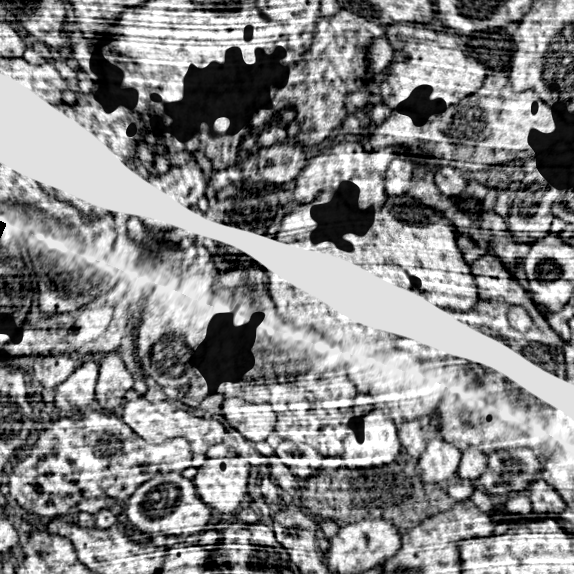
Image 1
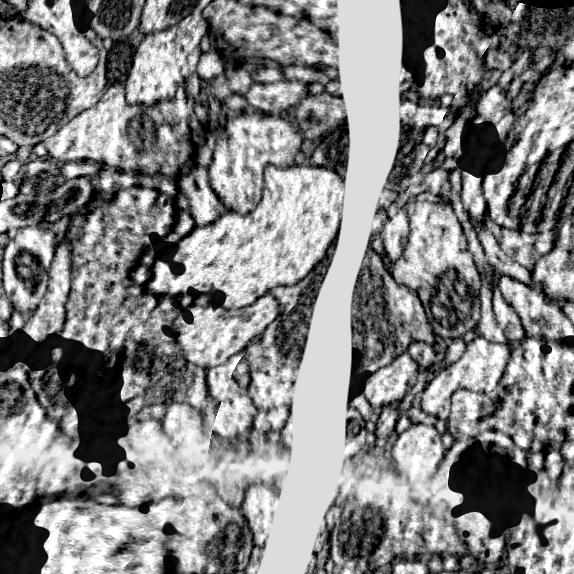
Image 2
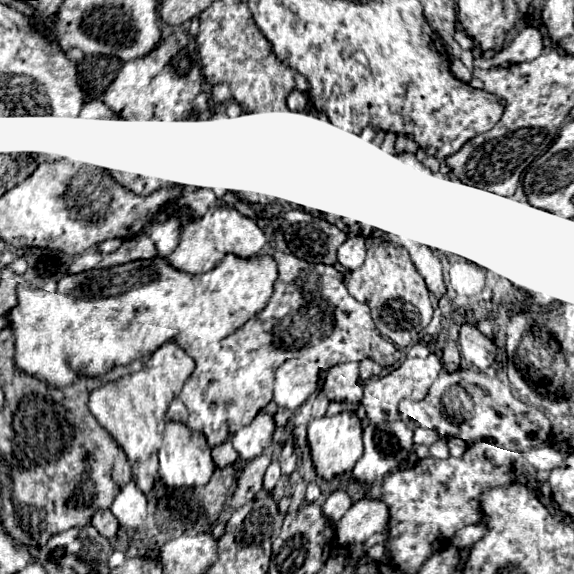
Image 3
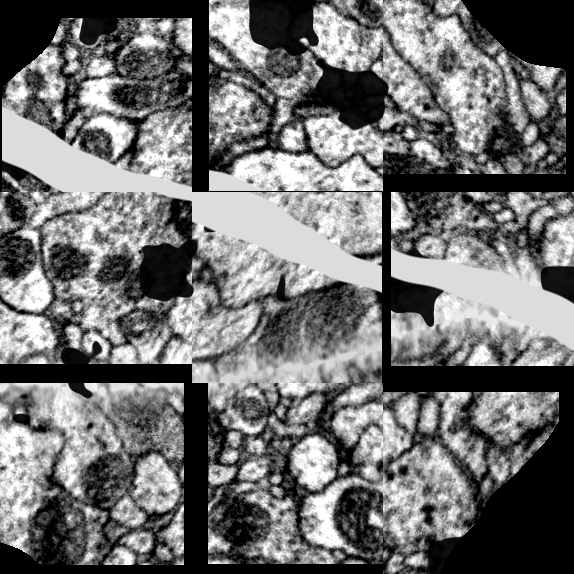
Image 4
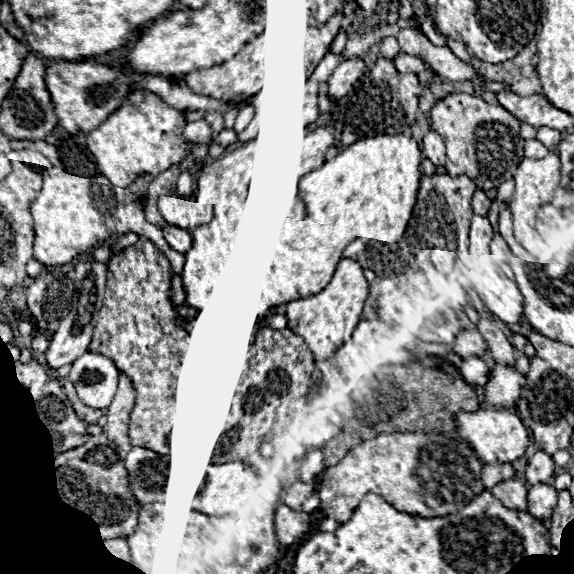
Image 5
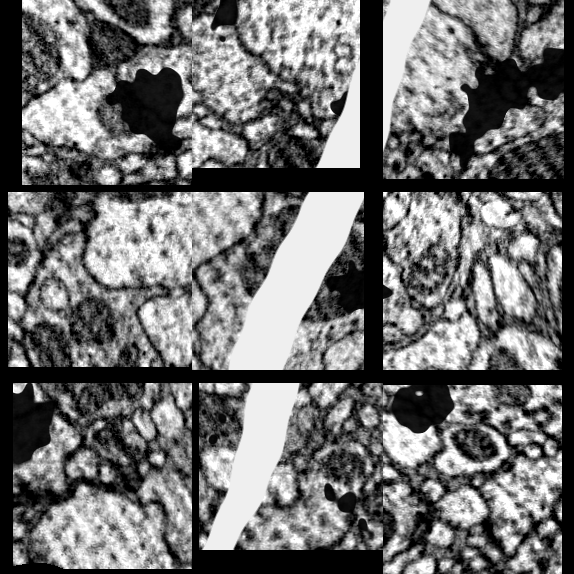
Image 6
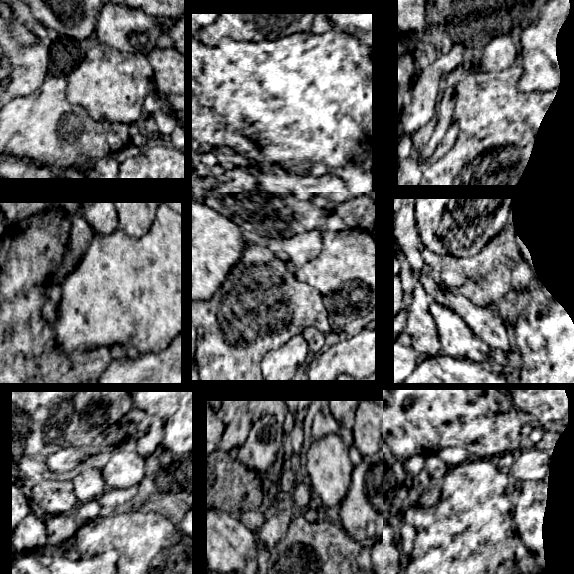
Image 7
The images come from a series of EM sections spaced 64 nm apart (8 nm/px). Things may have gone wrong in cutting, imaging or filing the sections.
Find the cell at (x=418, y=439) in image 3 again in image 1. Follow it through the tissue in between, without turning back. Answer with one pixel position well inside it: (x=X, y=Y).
(x=92, y=506)

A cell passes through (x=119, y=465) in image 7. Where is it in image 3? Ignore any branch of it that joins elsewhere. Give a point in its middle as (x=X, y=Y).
(x=129, y=509)

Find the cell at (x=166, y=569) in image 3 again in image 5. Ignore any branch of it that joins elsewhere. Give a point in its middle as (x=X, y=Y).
(x=497, y=435)

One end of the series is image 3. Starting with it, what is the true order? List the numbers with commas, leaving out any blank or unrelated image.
3, 6, 1, 7, 2, 4, 5

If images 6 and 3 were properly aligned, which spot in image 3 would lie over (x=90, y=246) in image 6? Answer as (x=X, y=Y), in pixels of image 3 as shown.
(x=27, y=334)

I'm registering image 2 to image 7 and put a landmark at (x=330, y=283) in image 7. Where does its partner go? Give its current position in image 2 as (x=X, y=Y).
(x=425, y=277)

